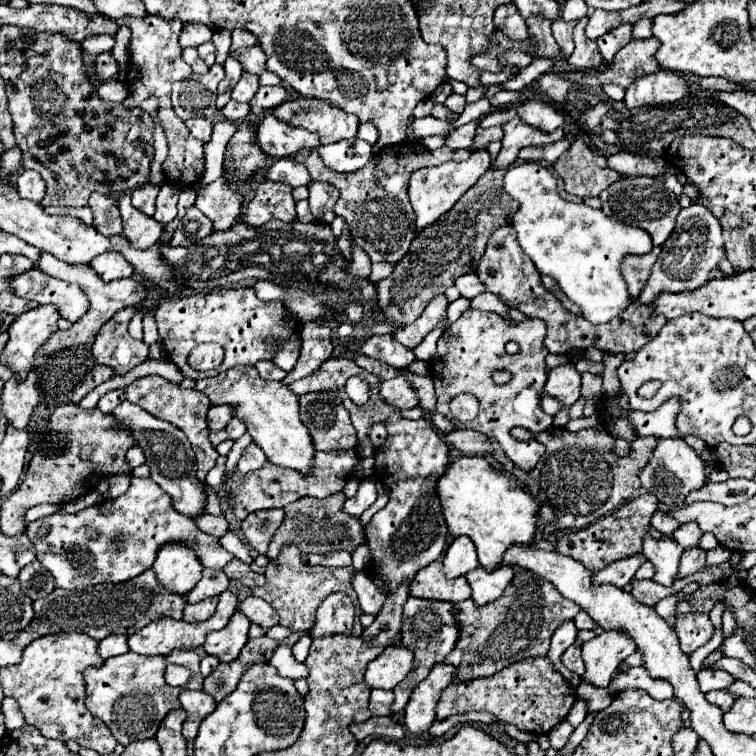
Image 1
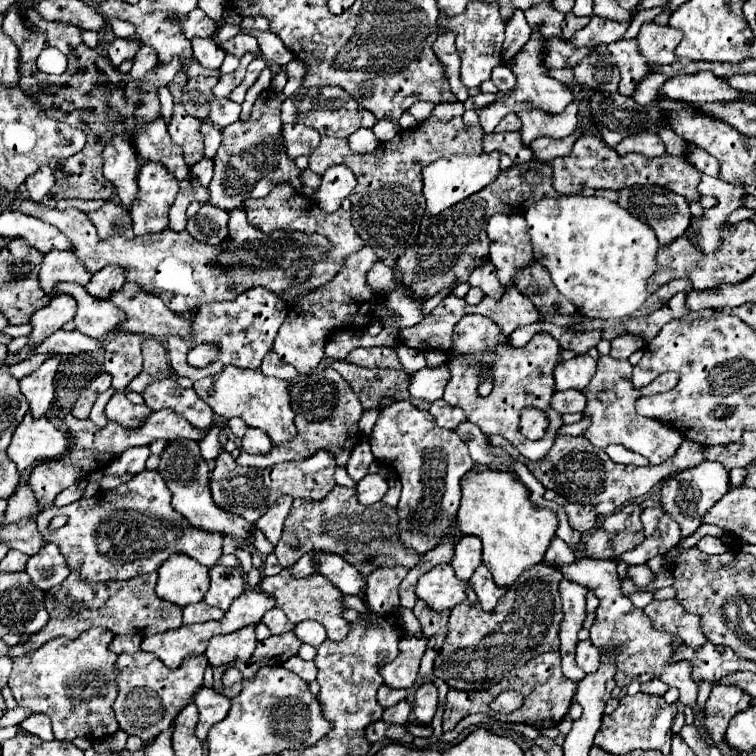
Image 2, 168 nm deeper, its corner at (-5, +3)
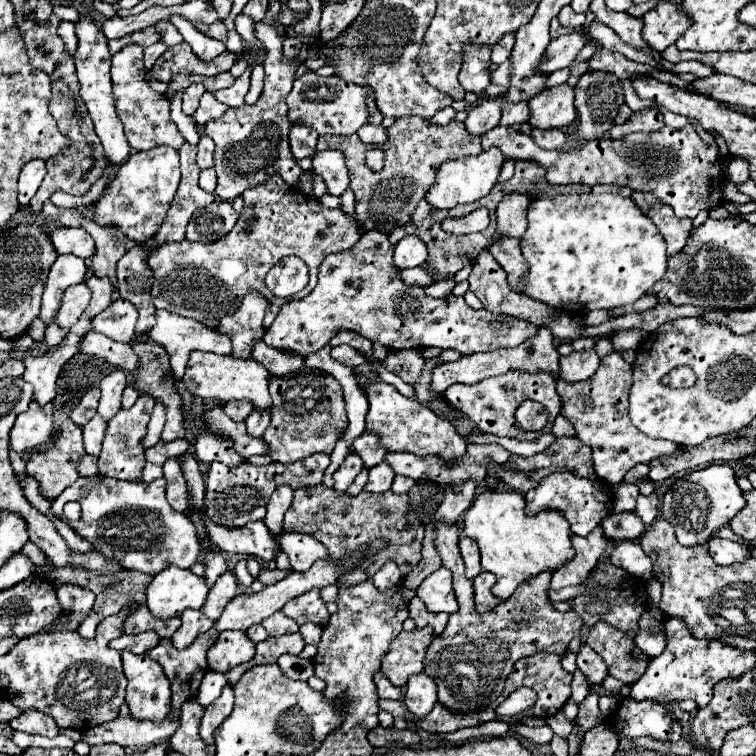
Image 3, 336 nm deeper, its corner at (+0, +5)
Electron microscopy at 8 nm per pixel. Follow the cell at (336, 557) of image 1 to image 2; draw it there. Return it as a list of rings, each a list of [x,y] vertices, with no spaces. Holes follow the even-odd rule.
[[[308,552],[290,570],[292,570],[294,576],[308,576],[308,574],[312,574],[316,570],[316,560],[318,560],[316,552]]]

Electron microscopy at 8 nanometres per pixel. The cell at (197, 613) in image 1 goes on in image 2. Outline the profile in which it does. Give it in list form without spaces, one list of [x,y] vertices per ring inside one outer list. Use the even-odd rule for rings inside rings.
[[[204,602],[188,604],[188,608],[184,608],[184,624],[192,624],[192,622],[208,622],[208,620],[220,620],[222,616],[224,616],[224,610],[206,606]]]

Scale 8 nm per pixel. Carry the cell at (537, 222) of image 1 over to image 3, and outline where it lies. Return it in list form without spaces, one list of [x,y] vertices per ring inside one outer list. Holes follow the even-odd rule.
[[[559,194],[555,198],[533,200],[529,206],[529,226],[525,234],[519,244],[529,266],[527,276],[523,278],[523,294],[533,300],[553,304],[559,310],[613,310],[633,304],[667,272],[667,244],[657,226],[635,206],[631,198],[617,194]]]

